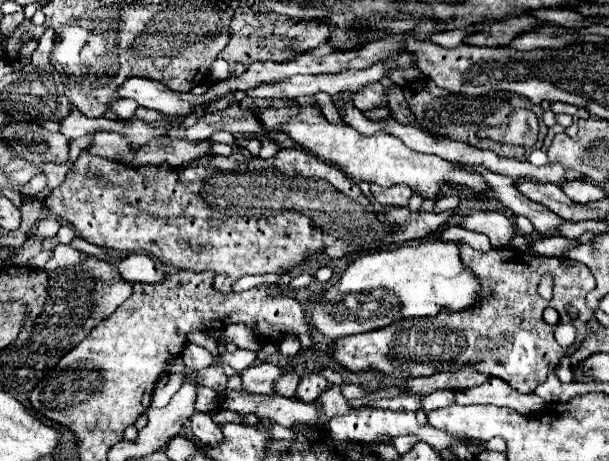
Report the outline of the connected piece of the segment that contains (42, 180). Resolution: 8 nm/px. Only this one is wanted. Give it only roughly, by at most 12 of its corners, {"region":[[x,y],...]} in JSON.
{"region":[[36,174],[28,186],[24,186],[24,196],[36,196],[46,186],[46,176]]}

